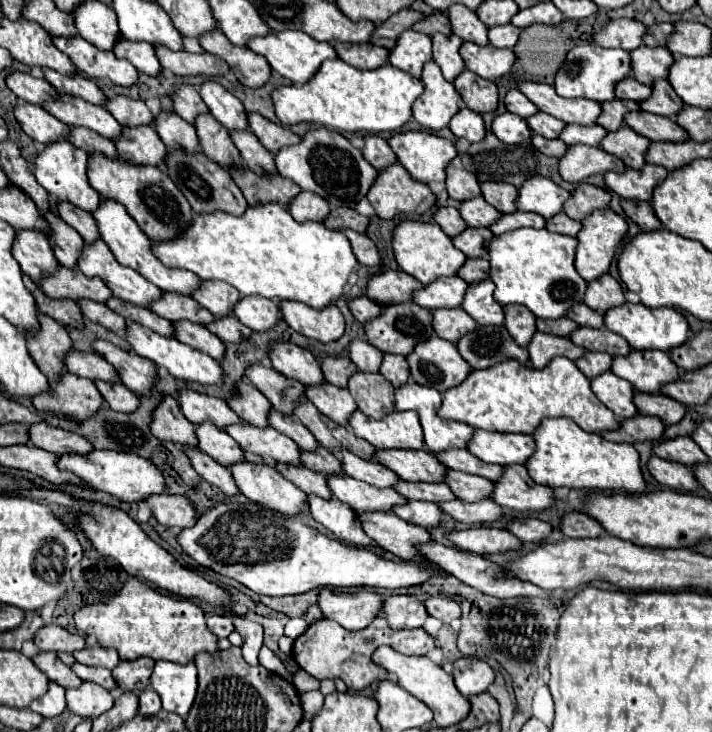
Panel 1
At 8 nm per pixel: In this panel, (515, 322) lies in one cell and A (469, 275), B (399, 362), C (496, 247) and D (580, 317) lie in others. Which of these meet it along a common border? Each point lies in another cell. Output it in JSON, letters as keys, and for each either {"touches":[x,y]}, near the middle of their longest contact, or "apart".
{"A":"apart","B":"apart","C":{"touches":[522,305]},"D":"apart"}

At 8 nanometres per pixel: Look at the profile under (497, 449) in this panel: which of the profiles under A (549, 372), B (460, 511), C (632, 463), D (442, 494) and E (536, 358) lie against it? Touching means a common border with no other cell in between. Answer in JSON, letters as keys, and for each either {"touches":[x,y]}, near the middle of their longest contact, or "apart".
{"A":{"touches":[503,431]},"B":"apart","C":{"touches":[533,451]},"D":"apart","E":"apart"}

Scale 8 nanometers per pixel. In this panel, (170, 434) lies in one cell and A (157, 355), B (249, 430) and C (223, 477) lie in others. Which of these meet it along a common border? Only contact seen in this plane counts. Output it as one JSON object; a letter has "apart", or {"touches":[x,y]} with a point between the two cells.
{"A":"apart","B":"apart","C":{"touches":[188,445]}}

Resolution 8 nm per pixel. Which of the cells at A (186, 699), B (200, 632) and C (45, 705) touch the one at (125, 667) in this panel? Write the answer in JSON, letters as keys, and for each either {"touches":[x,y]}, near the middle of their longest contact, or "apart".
{"A":{"touches":[151,673]},"B":{"touches":[138,657]},"C":"apart"}

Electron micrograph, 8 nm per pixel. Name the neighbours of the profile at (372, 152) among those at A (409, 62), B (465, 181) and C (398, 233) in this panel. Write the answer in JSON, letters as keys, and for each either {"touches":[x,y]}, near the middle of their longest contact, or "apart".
{"A":"apart","B":"apart","C":"apart"}

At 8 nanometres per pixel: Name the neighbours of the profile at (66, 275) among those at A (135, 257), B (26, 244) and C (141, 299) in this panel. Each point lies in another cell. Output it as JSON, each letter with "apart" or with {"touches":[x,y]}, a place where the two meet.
{"A":"apart","B":{"touches":[48,274]},"C":{"touches":[96,277]}}

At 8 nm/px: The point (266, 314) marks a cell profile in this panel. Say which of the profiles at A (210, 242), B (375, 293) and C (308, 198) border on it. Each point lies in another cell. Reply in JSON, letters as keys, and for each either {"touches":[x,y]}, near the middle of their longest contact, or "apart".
{"A":{"touches":[260,296]},"B":"apart","C":"apart"}

